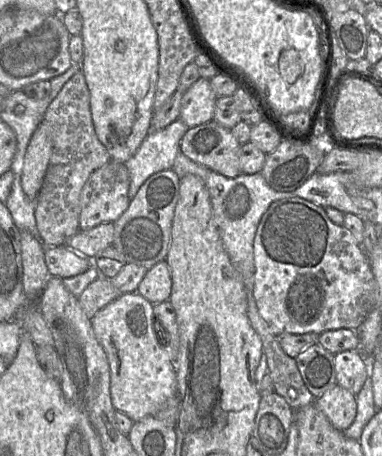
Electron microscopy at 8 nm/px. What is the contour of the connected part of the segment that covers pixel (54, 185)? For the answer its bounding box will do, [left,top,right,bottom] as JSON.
[35,70,110,246]

